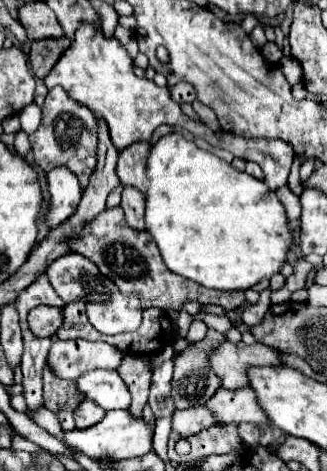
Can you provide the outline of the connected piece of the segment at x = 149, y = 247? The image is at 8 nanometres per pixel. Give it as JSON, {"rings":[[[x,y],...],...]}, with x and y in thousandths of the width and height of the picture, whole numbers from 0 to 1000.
{"rings":[[[373,439],[312,448],[214,520],[220,533],[281,550],[324,588],[349,592],[349,601],[367,609],[373,622],[422,626],[440,656],[477,652],[495,660],[550,660],[563,639],[606,639],[618,648],[654,643],[703,660],[752,643],[746,618],[654,618],[557,584],[526,580],[508,567],[483,524],[471,524],[471,507],[459,507],[459,495],[404,486],[379,465]]]}

